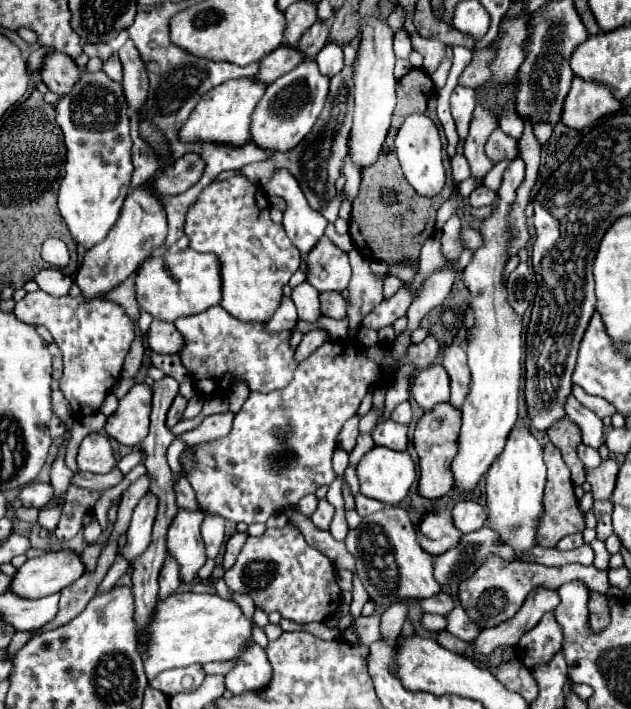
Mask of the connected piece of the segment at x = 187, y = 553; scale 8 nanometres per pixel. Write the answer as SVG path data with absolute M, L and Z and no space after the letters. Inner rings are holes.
M178 508L174 522L168 528L168 552L182 568L182 582L194 582L198 568L206 562L200 526L204 522L202 510Z

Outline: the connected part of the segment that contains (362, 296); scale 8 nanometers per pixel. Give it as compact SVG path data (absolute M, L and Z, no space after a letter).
M358 250L348 254L352 266L352 280L348 286L348 324L350 328L360 328L364 316L382 302L382 278L370 272L370 260Z

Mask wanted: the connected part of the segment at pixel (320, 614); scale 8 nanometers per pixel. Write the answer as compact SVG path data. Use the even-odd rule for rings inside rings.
M288 524L284 528L268 528L262 536L244 542L236 564L226 570L224 582L232 592L246 594L262 612L280 612L282 618L298 624L322 622L340 606L340 588L332 562L312 548L302 532Z

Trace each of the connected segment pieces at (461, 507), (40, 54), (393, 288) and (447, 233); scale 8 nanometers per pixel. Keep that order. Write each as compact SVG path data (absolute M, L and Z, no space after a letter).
M462 500L452 508L452 518L460 532L474 532L486 522L486 508L474 500Z
M38 48L36 52L32 52L32 54L28 56L28 62L26 62L28 70L30 70L30 72L36 72L36 70L40 68L40 62L42 62L42 58L44 58L48 52L50 52L48 48Z
M395 276L388 277L384 281L384 285L383 285L384 299L391 298L402 285L403 285L403 283L399 278L397 278Z
M452 214L450 220L442 226L442 252L448 260L456 260L458 254L464 250L458 250L458 228L462 228L462 220L458 214Z

